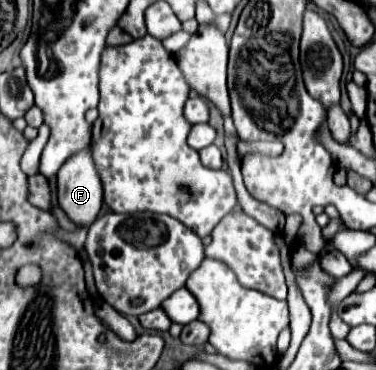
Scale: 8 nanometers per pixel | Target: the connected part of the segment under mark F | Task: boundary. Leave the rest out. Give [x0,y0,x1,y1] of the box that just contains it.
[58,146,102,226]

